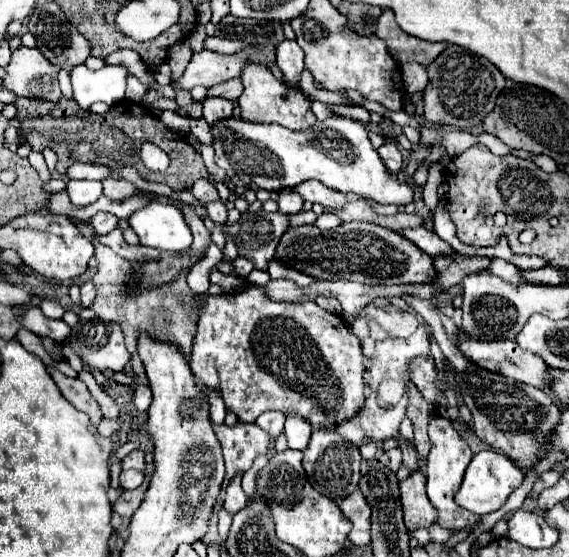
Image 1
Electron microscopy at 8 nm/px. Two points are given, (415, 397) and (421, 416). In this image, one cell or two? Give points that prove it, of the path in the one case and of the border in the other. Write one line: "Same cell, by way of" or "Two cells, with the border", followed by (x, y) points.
Same cell, by way of (425, 414)

